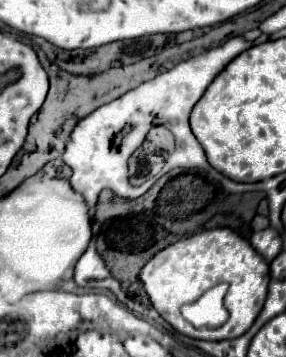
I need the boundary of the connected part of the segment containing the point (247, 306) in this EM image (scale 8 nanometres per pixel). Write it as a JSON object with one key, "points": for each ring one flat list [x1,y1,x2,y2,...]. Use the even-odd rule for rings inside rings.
{"points":[[212,228,212,230,196,232,188,238,180,238,178,242,160,250,142,268,140,280,144,282,144,288,150,296,152,306,174,330,178,330,180,334,186,334,190,338,198,338,198,340,230,340,230,338,242,336,252,326,256,316,260,314,266,294,268,294,270,264,238,232,234,232,230,228],[220,282,230,284,226,302,224,302,230,312,228,322,214,330,194,328,192,324,188,324,182,318,180,308,188,302,198,300,208,288,212,288]]}

